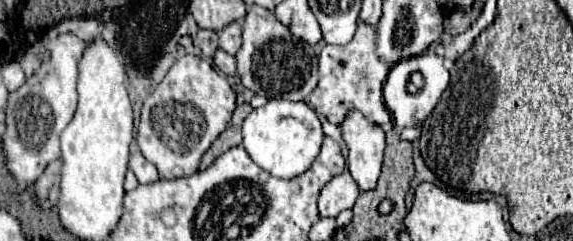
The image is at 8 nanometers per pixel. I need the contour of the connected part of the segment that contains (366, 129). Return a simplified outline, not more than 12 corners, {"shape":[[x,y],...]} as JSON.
{"shape":[[359,111],[341,125],[349,171],[359,191],[381,173],[385,131]]}

